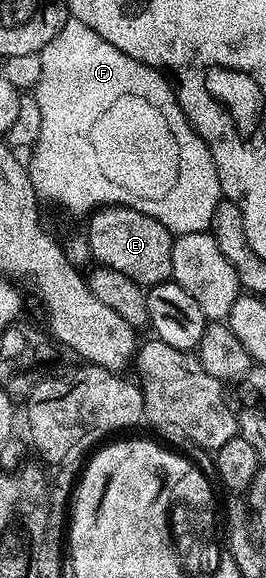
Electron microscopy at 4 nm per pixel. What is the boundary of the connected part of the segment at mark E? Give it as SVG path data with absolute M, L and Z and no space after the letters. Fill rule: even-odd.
M104 207L96 210L88 219L91 220L87 223L85 238L91 258L98 266L125 273L125 277L137 281L144 289L171 279L175 239L171 231L161 225L161 221L128 207Z

